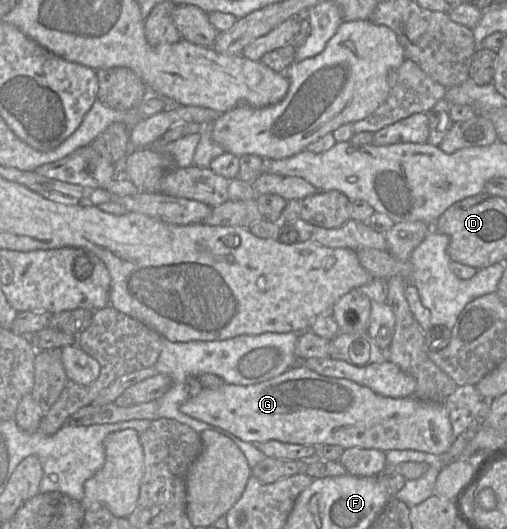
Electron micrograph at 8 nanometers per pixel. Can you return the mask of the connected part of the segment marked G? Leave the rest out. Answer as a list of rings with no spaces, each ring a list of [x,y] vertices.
[[[294,365],[281,375],[254,385],[224,383],[218,388],[203,388],[195,397],[188,398],[180,411],[185,415],[220,427],[248,443],[276,440],[305,446],[339,445],[344,449],[415,450],[433,455],[445,453],[454,442],[448,410],[442,402],[426,402],[413,396],[389,398],[368,387],[344,378],[320,375],[304,365]]]

